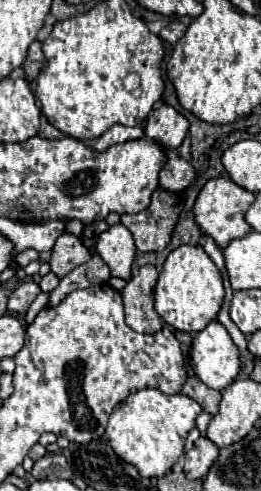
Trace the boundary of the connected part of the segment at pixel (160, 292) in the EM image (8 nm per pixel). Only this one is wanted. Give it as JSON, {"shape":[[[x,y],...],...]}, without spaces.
{"shape":[[[184,244],[168,254],[154,290],[154,308],[170,328],[184,332],[204,330],[216,318],[222,300],[222,274],[216,268],[216,264],[208,258],[208,254],[202,250],[202,246]]]}

